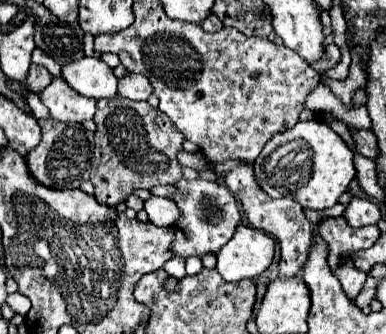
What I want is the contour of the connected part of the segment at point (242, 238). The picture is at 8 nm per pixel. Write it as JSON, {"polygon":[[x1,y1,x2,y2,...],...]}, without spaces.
{"polygon":[[238,226,234,236,230,238,230,242,226,242,226,246,222,246,222,250,218,252,218,272,222,274,222,278,226,282,238,282,242,278,256,278,260,276,272,262,274,258,274,240,252,226]]}

